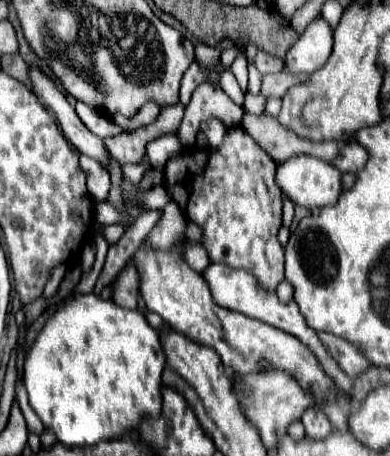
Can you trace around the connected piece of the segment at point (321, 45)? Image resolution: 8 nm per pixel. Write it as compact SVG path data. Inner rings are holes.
M317 17L313 23L307 25L297 43L287 51L283 69L291 73L315 73L327 63L331 47L333 29L323 17Z

